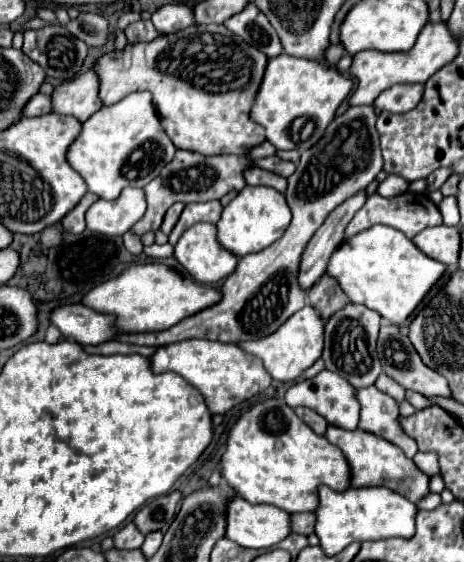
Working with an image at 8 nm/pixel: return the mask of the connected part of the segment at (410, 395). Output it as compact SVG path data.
M406 390L405 399L410 404L413 404L417 410L419 410L419 408L427 408L427 406L433 406L433 404L435 404L433 400L429 400L429 398L425 398L425 396L421 396L421 394L413 392L411 390Z

